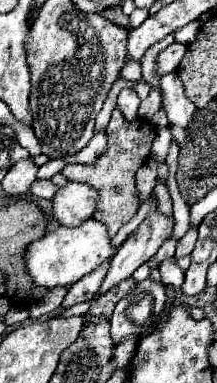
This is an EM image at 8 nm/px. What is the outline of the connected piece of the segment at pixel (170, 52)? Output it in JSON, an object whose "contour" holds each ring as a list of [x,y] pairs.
{"contour":[[[179,42],[167,46],[167,48],[159,54],[159,58],[157,58],[159,74],[175,72],[177,66],[179,66],[179,62],[181,62],[181,58],[183,58],[183,54],[185,54],[185,50],[187,50],[187,46],[185,46],[185,44],[179,44]]]}

